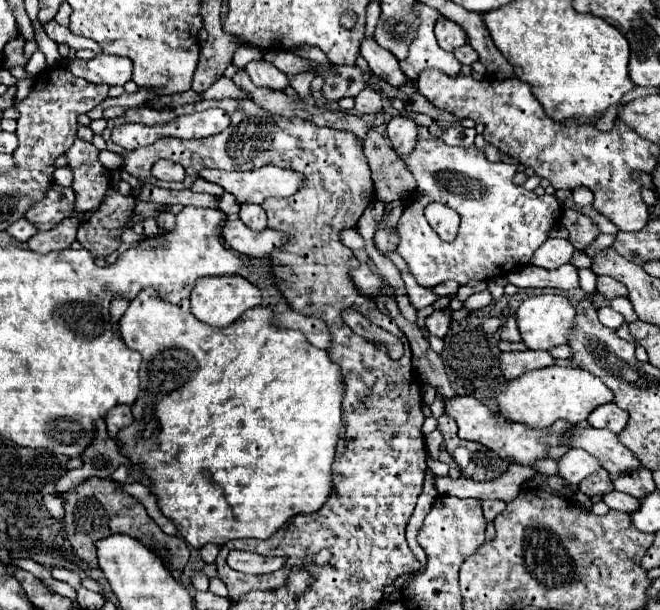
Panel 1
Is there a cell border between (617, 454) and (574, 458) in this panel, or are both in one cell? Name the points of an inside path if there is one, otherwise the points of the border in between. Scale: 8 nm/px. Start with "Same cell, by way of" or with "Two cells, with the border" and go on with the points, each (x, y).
Two cells, with the border (571, 448), (581, 448), (584, 449), (586, 452), (591, 453), (591, 455), (593, 455), (594, 458), (597, 458), (601, 462), (603, 469)

